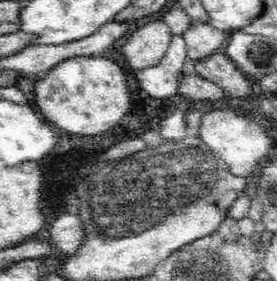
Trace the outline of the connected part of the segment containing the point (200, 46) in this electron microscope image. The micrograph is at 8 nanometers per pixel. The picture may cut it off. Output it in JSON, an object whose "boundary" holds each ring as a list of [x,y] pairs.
{"boundary":[[[192,23],[192,26],[182,36],[186,44],[187,60],[183,65],[183,72],[197,75],[193,65],[197,59],[205,58],[220,48],[228,33],[216,29],[209,23]]]}

